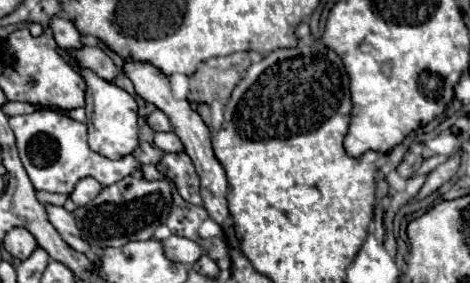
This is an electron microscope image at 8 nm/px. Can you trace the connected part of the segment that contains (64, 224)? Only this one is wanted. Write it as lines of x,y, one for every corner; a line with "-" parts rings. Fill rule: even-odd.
45,205
47,209
47,217
51,221
51,225
57,229
57,233
61,235
61,239
71,245
75,251
81,251
81,253
87,253
89,251
89,245
81,239
81,233
75,225
75,219
71,213
67,213
63,207
57,207
57,205

